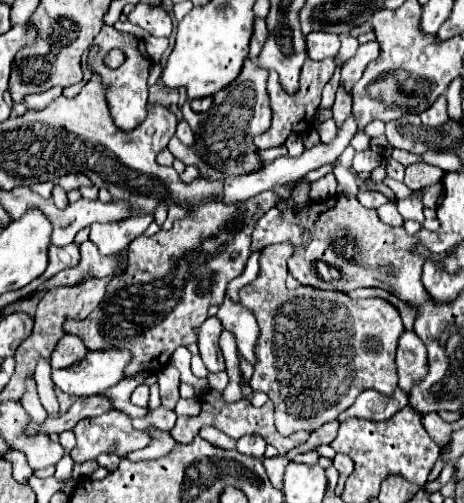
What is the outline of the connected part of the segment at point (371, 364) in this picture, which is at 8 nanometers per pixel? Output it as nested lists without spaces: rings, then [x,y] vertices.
[[[271,244],[271,246],[265,246],[263,252],[261,252],[261,256],[259,256],[259,274],[257,274],[257,278],[251,284],[247,284],[247,286],[243,286],[239,290],[241,304],[255,314],[257,324],[259,324],[259,340],[257,340],[257,346],[255,346],[255,366],[253,366],[253,378],[251,378],[249,386],[253,388],[253,392],[265,392],[273,400],[273,404],[275,404],[275,428],[283,436],[289,436],[289,434],[293,434],[297,430],[313,432],[313,430],[321,428],[325,422],[335,420],[343,410],[347,410],[355,402],[355,398],[363,390],[367,390],[367,388],[373,388],[373,390],[389,396],[397,388],[395,352],[397,352],[397,340],[403,334],[403,324],[401,324],[399,312],[389,302],[385,302],[381,298],[353,300],[347,294],[341,294],[341,292],[325,292],[325,290],[317,290],[317,288],[295,288],[295,290],[287,290],[287,286],[285,286],[285,278],[287,278],[287,258],[291,256],[291,252],[293,252],[293,246],[291,244]]]

